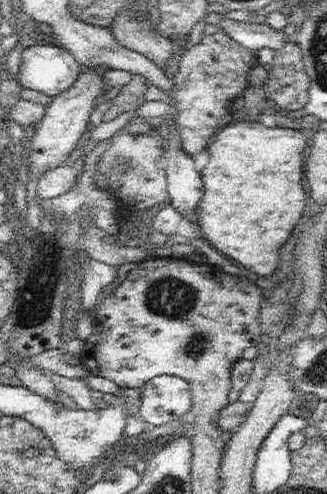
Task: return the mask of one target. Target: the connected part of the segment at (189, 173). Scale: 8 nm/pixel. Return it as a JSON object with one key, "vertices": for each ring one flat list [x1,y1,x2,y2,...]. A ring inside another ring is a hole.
{"vertices":[[173,129,166,142,166,180,169,204,178,210,183,218,191,220,197,204,203,196,201,174,195,167,195,159,181,147,181,136]]}

